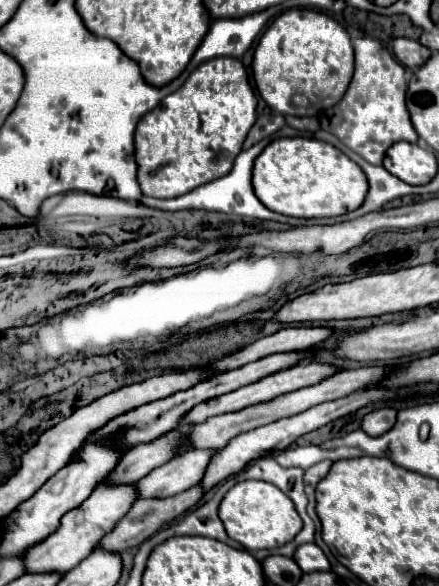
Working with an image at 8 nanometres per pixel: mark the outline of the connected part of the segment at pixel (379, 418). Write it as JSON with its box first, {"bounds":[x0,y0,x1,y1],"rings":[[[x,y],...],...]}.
{"bounds":[361,407,397,435],"rings":[[[381,407],[381,409],[375,409],[371,413],[367,413],[363,417],[363,425],[361,429],[369,435],[383,435],[385,431],[389,431],[395,421],[393,421],[393,415],[397,417],[397,409],[393,407]]]}

